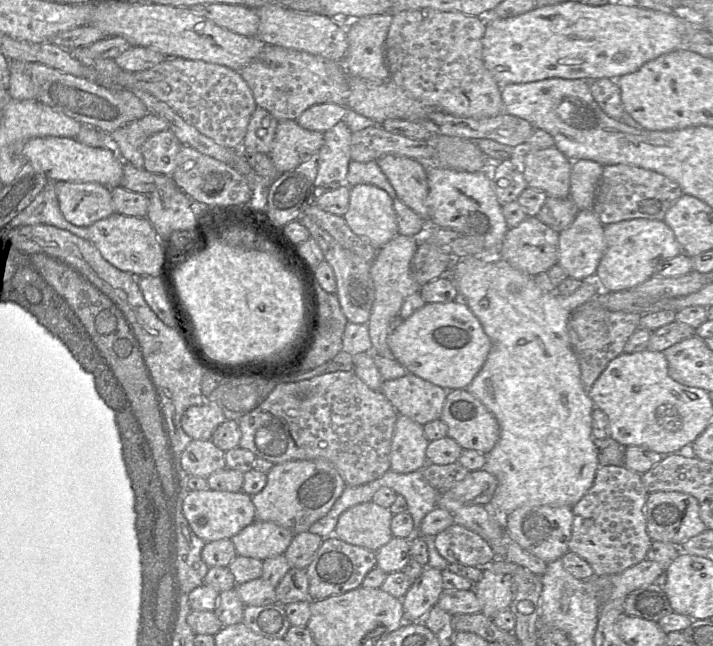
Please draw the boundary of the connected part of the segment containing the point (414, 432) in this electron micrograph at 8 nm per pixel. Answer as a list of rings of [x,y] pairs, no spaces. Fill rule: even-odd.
[[[399,414],[391,442],[390,470],[400,474],[422,470],[428,463],[428,443],[423,425]]]

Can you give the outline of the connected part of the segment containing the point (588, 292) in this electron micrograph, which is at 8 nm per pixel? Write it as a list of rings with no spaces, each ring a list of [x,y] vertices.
[[[467,256],[452,259],[452,267],[448,268],[441,277],[447,277],[454,282],[457,294],[463,296],[465,304],[477,317],[484,332],[491,340],[491,349],[484,365],[466,387],[495,416],[500,428],[499,439],[493,449],[485,454],[485,464],[483,467],[484,470],[496,477],[498,485],[489,504],[483,506],[488,506],[490,511],[500,516],[507,516],[521,507],[537,507],[543,505],[573,507],[592,486],[596,472],[600,466],[595,439],[592,434],[592,412],[595,405],[588,394],[588,390],[582,383],[580,365],[570,343],[567,324],[572,313],[581,305],[593,299],[601,291],[600,287],[594,279],[591,279],[583,281],[582,285],[568,296],[562,296],[556,292],[543,291],[536,285],[532,276],[515,269],[499,257]]]

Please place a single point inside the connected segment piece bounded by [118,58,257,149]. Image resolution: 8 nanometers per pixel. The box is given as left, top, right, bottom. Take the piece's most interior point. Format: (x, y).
(215, 99)

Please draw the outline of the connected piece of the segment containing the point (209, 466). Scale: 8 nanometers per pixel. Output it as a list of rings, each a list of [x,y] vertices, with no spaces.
[[[191,440],[181,455],[181,465],[187,475],[207,478],[226,467],[225,452],[211,440]]]

